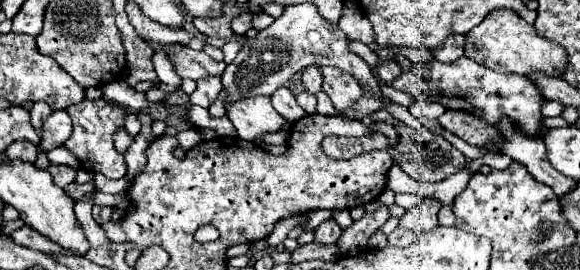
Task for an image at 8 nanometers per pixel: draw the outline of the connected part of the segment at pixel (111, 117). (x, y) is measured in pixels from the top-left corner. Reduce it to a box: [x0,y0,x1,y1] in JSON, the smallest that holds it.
[65,98,127,180]

